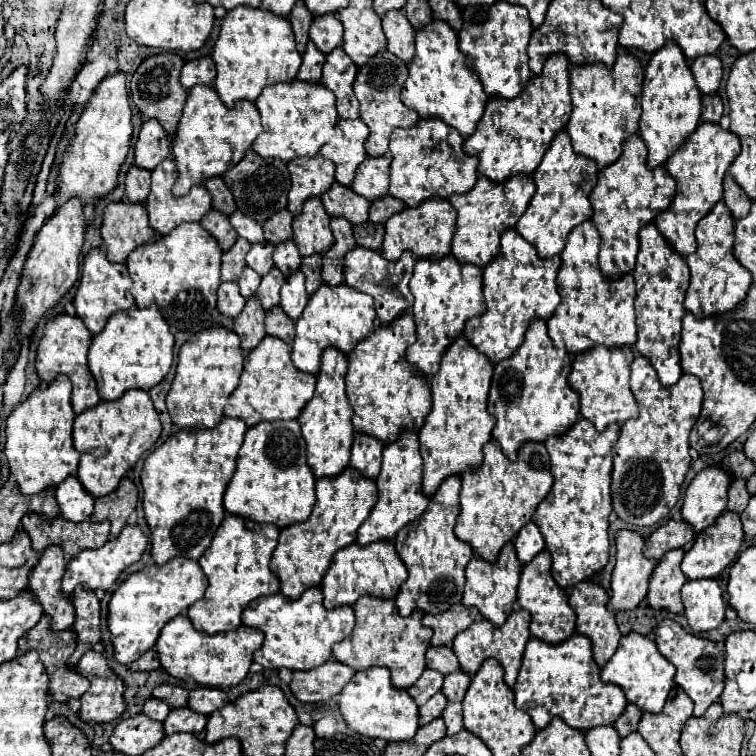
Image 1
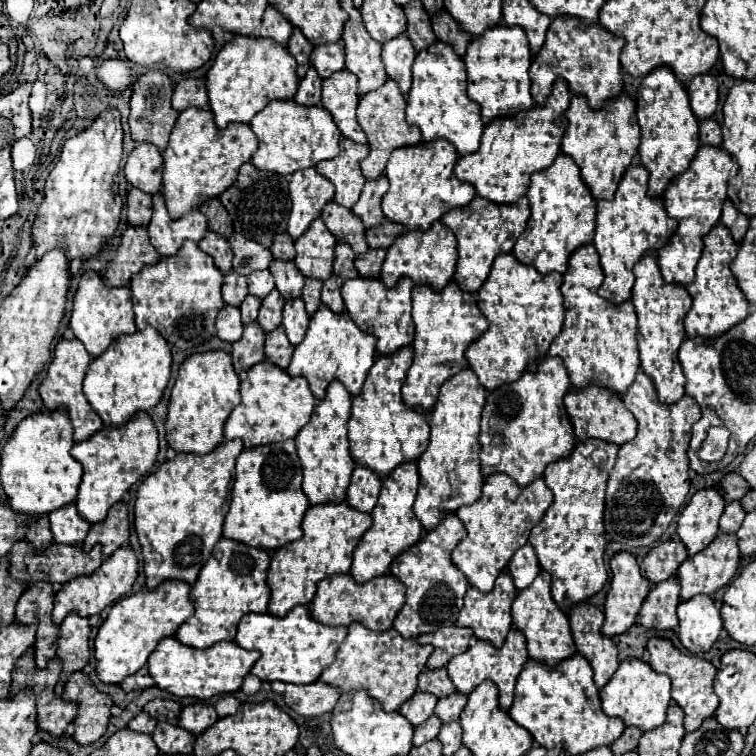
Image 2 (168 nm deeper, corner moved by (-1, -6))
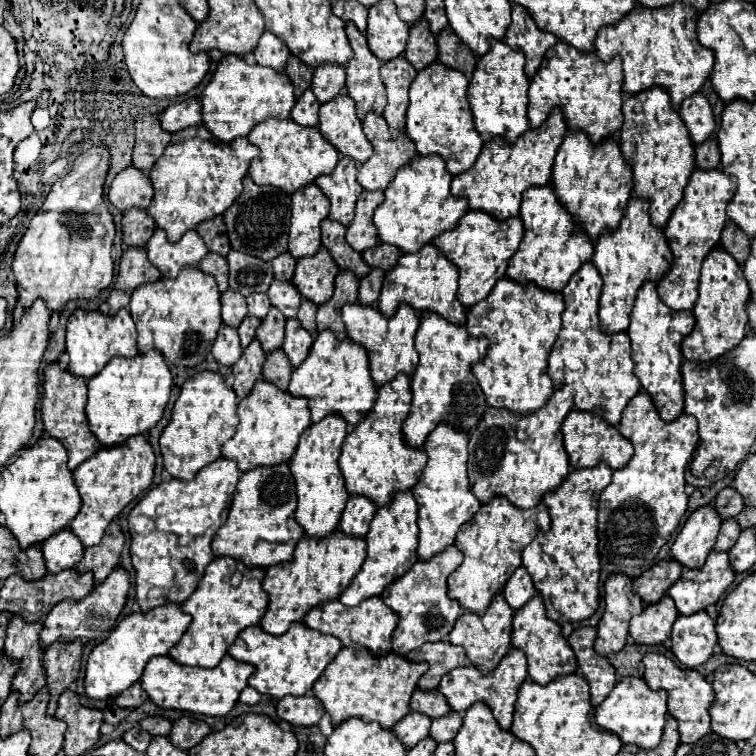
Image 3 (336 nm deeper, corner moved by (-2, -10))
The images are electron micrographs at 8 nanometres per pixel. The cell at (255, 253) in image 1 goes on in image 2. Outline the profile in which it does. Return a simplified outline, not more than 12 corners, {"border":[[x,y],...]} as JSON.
{"border":[[254,271],[248,277],[248,291],[266,297],[274,289],[270,271]]}

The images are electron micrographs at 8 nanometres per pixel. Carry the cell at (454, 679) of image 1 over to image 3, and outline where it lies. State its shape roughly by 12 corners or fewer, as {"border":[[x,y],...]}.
{"border":[[449,711],[431,725],[437,743],[453,741],[463,715]]}

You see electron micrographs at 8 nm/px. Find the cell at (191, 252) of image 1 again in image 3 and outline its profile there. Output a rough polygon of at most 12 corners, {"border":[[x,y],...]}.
{"border":[[197,267],[137,287],[141,353],[195,367],[221,327],[215,279]]}

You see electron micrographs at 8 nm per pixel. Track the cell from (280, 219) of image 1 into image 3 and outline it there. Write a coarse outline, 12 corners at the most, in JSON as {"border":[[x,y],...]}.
{"border":[[289,251],[273,261],[275,279],[291,281],[295,257]]}

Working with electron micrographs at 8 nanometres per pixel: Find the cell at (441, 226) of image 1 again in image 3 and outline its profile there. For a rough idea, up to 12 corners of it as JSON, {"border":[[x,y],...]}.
{"border":[[433,243],[403,253],[377,307],[401,303],[465,323],[457,267]]}

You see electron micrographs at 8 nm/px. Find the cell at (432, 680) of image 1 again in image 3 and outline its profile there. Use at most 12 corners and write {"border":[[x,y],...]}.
{"border":[[409,711],[393,731],[411,749],[429,735],[431,719]]}

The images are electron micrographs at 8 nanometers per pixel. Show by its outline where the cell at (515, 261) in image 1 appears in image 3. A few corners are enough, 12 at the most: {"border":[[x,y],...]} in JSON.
{"border":[[509,277],[467,311],[489,349],[491,407],[527,415],[553,391],[563,295]]}

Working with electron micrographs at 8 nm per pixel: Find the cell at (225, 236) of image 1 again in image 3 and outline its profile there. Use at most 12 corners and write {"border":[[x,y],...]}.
{"border":[[207,253],[199,269],[215,277],[227,289],[225,257]]}

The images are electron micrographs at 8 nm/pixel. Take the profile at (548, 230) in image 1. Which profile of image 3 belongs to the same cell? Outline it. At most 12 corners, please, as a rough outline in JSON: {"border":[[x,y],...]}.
{"border":[[551,183],[521,201],[507,277],[561,291],[593,239]]}

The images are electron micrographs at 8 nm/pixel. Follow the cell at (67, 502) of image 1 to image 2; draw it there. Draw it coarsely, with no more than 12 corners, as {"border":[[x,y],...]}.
{"border":[[74,503],[48,519],[58,545],[80,545],[90,523]]}

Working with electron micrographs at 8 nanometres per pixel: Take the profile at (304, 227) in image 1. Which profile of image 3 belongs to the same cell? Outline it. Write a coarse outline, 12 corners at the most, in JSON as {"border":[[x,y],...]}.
{"border":[[321,245],[297,261],[293,283],[321,305],[331,299],[339,267]]}

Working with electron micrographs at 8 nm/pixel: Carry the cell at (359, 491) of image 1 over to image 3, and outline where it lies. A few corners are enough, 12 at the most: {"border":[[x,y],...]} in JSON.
{"border":[[303,535],[267,567],[261,627],[283,635],[337,599],[361,569],[365,539]]}

